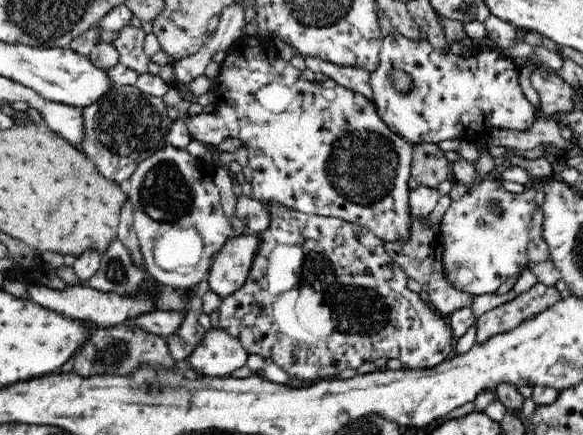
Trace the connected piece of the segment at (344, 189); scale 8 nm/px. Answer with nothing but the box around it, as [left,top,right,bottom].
[184,34,414,242]

